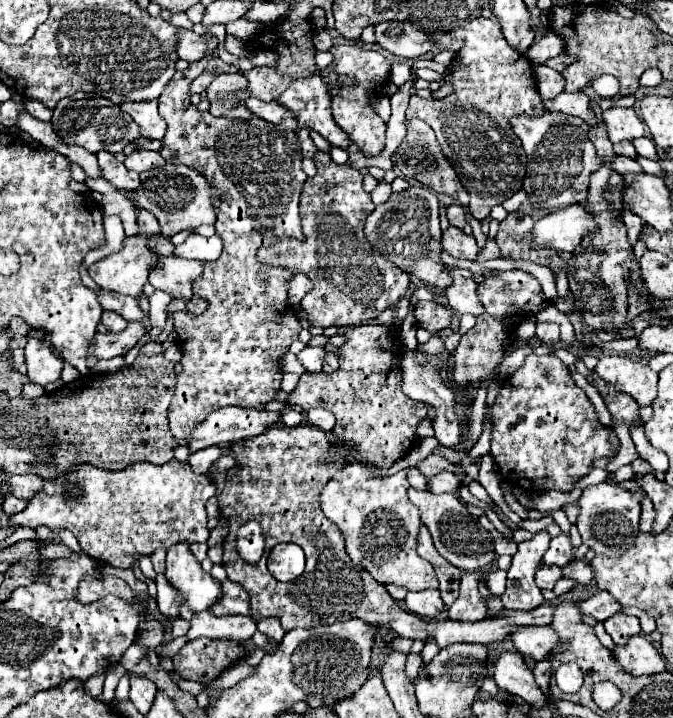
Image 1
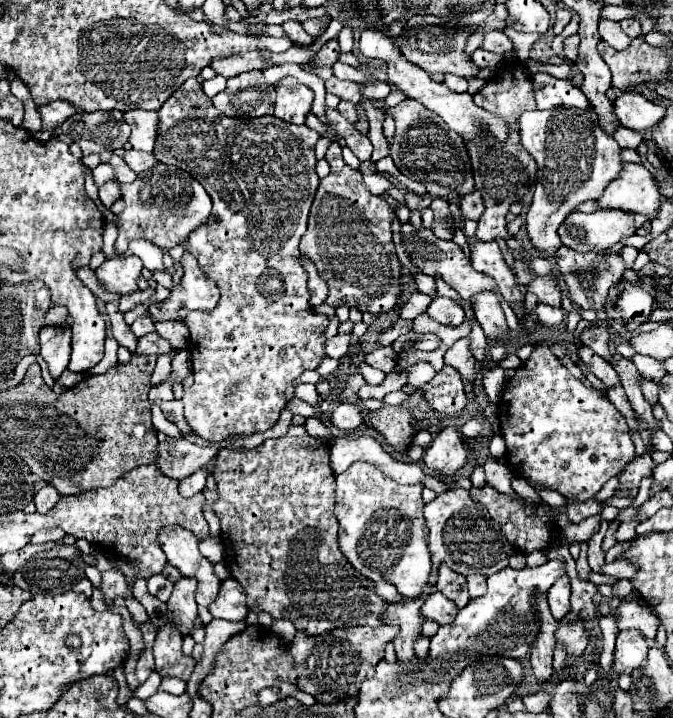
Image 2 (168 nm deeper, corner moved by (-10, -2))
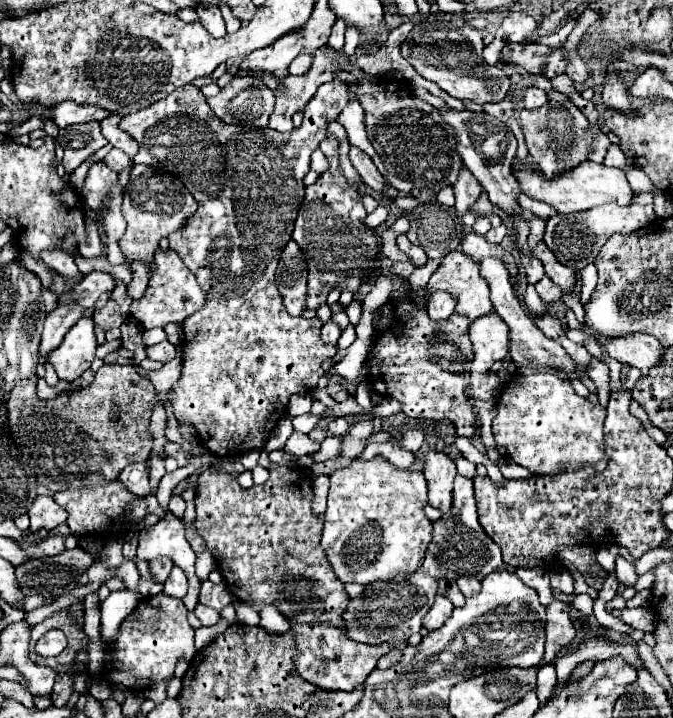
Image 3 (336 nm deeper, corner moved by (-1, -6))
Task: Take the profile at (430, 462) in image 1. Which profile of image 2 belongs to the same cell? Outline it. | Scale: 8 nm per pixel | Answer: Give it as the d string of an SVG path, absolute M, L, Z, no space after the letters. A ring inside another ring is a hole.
M356 461L342 475L336 477L336 519L338 519L338 545L350 565L372 581L390 581L404 597L418 597L428 587L430 577L430 551L428 551L428 527L422 515L424 485L400 485L384 475L376 465Z

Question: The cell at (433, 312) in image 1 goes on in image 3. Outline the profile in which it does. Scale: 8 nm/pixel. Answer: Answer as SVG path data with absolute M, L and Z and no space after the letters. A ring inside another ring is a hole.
M437 291L431 295L429 305L427 305L427 313L433 321L445 321L451 317L455 309L455 299L451 295L445 295L443 291Z

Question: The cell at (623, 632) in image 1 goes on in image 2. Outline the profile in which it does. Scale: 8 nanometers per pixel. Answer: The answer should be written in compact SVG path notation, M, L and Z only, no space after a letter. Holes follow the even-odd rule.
M636 629L620 631L616 639L616 649L614 649L614 665L612 665L612 675L606 675L606 683L614 679L616 675L630 675L634 669L640 669L646 665L646 655L648 655L648 643Z

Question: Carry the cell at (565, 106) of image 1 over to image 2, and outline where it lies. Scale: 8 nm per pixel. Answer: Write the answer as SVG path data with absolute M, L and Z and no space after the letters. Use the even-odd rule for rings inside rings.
M536 73L532 77L534 91L536 91L536 103L538 109L550 109L550 107L578 107L578 109L590 109L590 101L586 95L574 87L570 81L556 79L546 73Z

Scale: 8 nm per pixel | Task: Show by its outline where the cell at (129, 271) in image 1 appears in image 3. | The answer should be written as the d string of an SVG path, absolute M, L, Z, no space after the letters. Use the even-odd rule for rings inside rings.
M91 271L83 275L83 279L73 287L73 299L83 307L93 307L101 293L111 293L115 289L115 279L103 271Z

